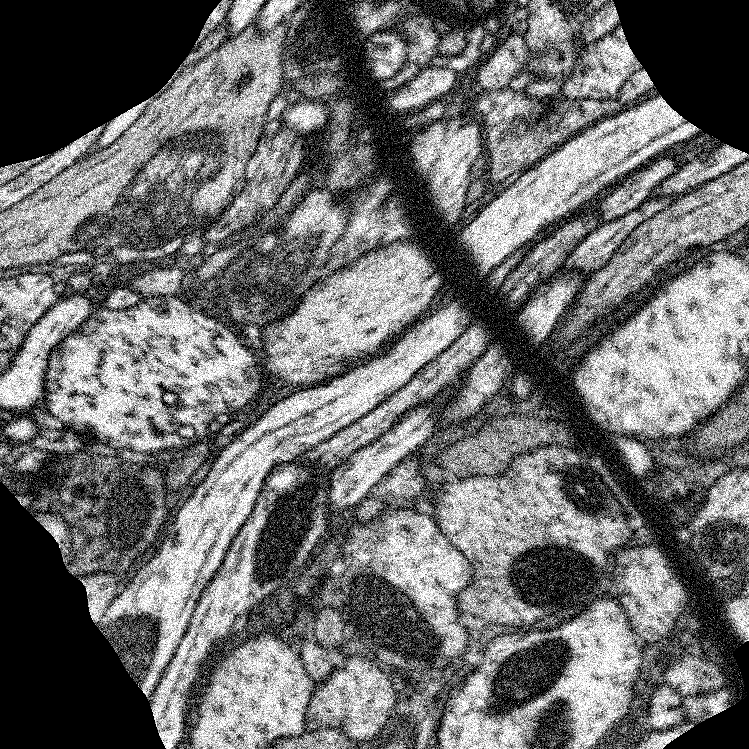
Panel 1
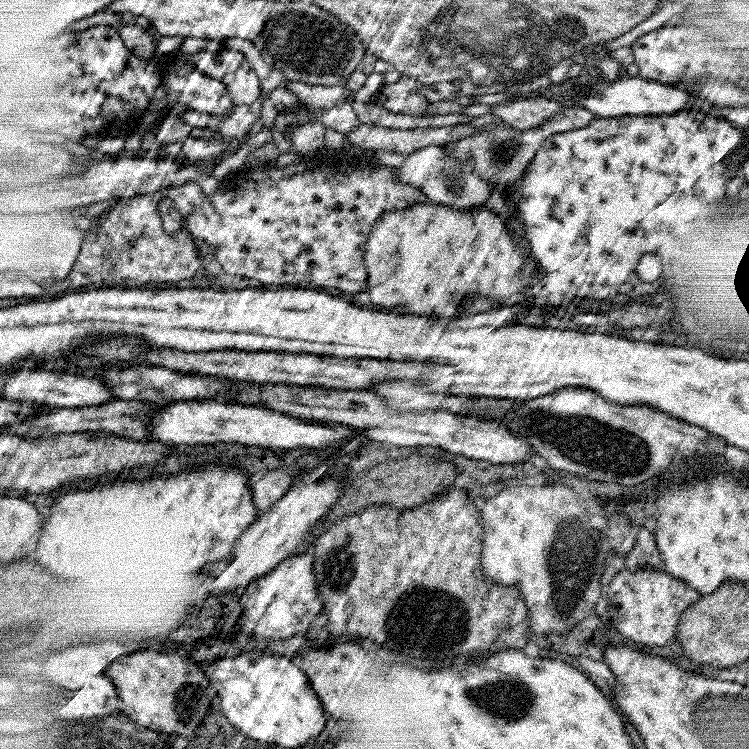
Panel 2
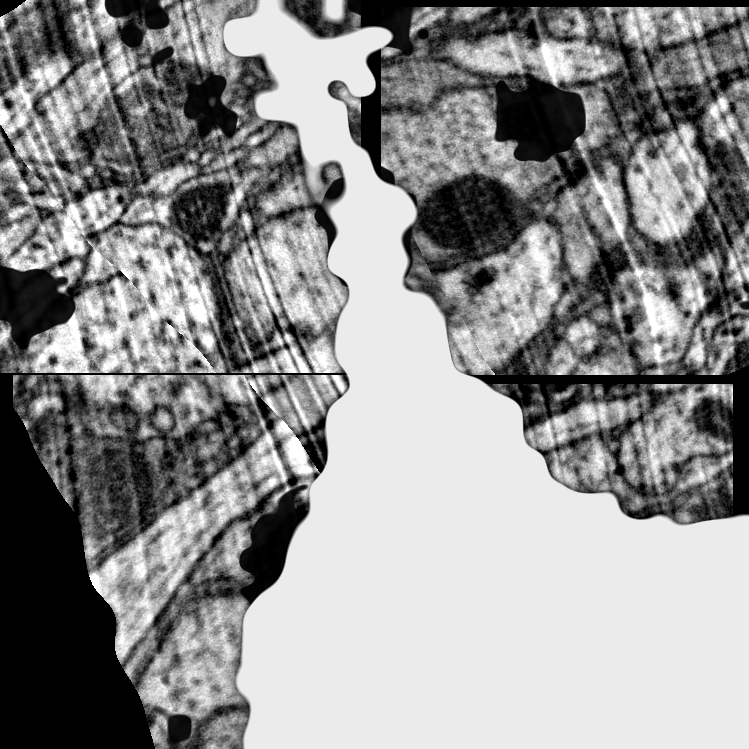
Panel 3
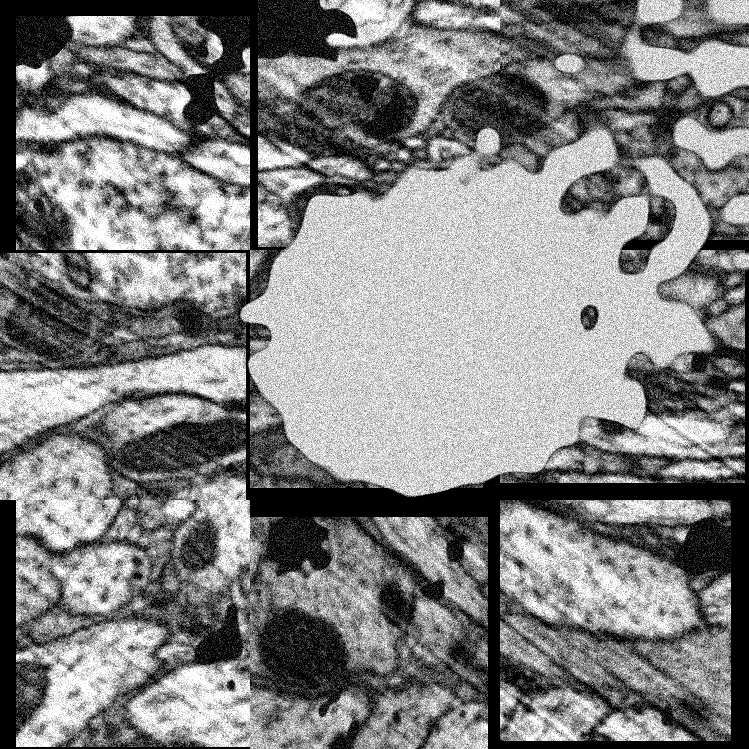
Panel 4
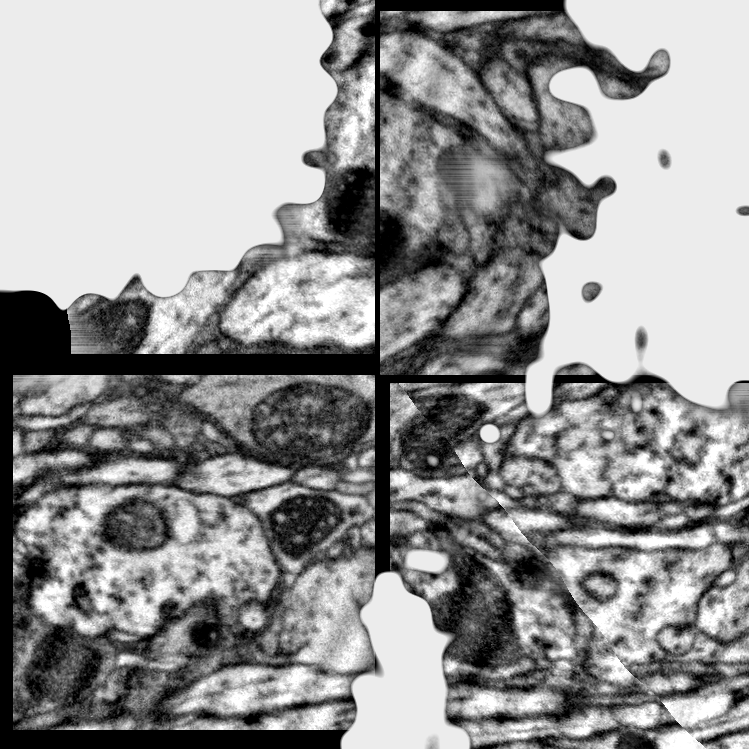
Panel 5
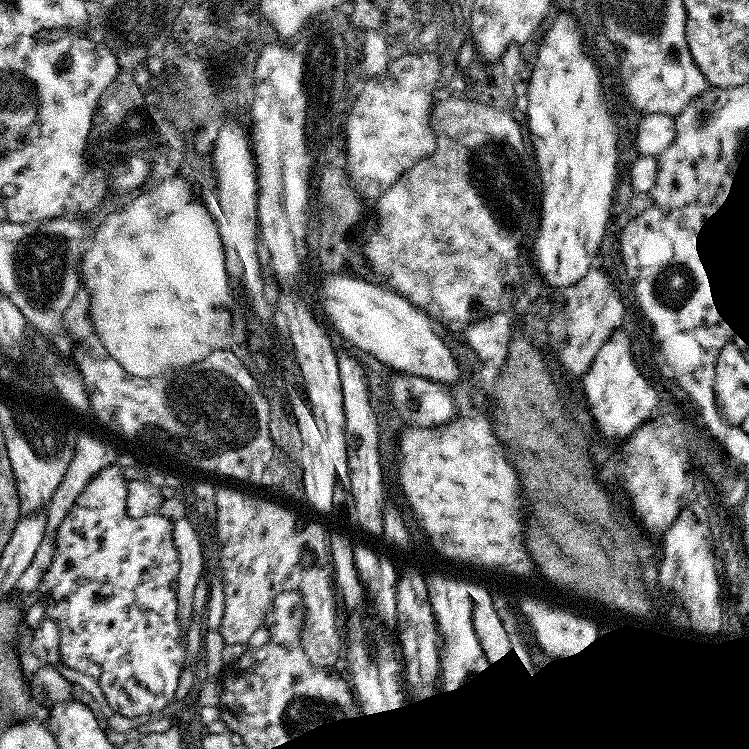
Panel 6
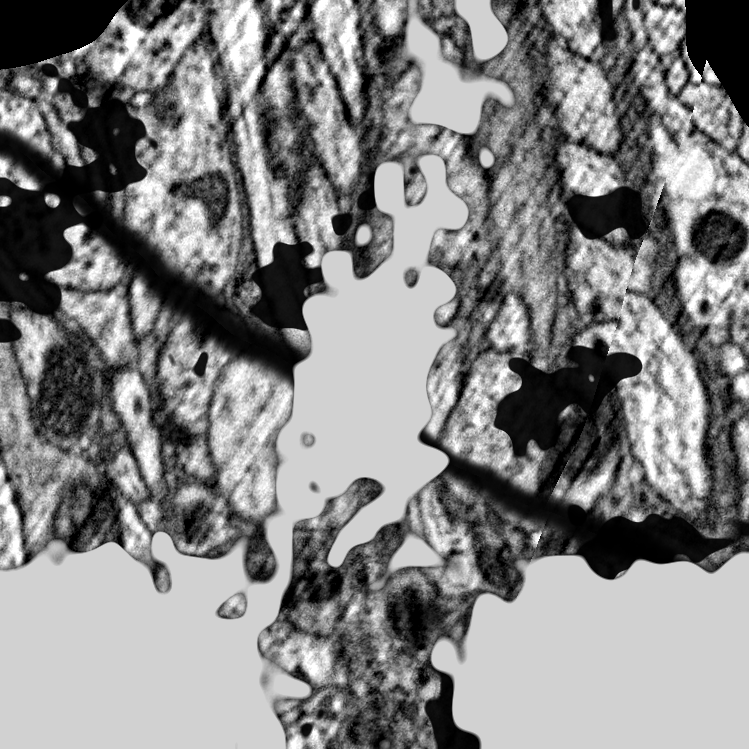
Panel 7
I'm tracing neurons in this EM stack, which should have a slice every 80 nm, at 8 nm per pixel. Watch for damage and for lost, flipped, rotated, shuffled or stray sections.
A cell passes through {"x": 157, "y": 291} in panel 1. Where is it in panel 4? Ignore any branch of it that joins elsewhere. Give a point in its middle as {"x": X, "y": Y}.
{"x": 347, "y": 166}

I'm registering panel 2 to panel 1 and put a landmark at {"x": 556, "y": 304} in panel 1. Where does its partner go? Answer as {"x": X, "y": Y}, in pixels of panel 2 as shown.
{"x": 203, "y": 427}

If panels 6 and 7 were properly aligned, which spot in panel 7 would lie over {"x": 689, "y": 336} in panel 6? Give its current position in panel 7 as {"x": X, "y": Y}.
{"x": 707, "y": 187}

